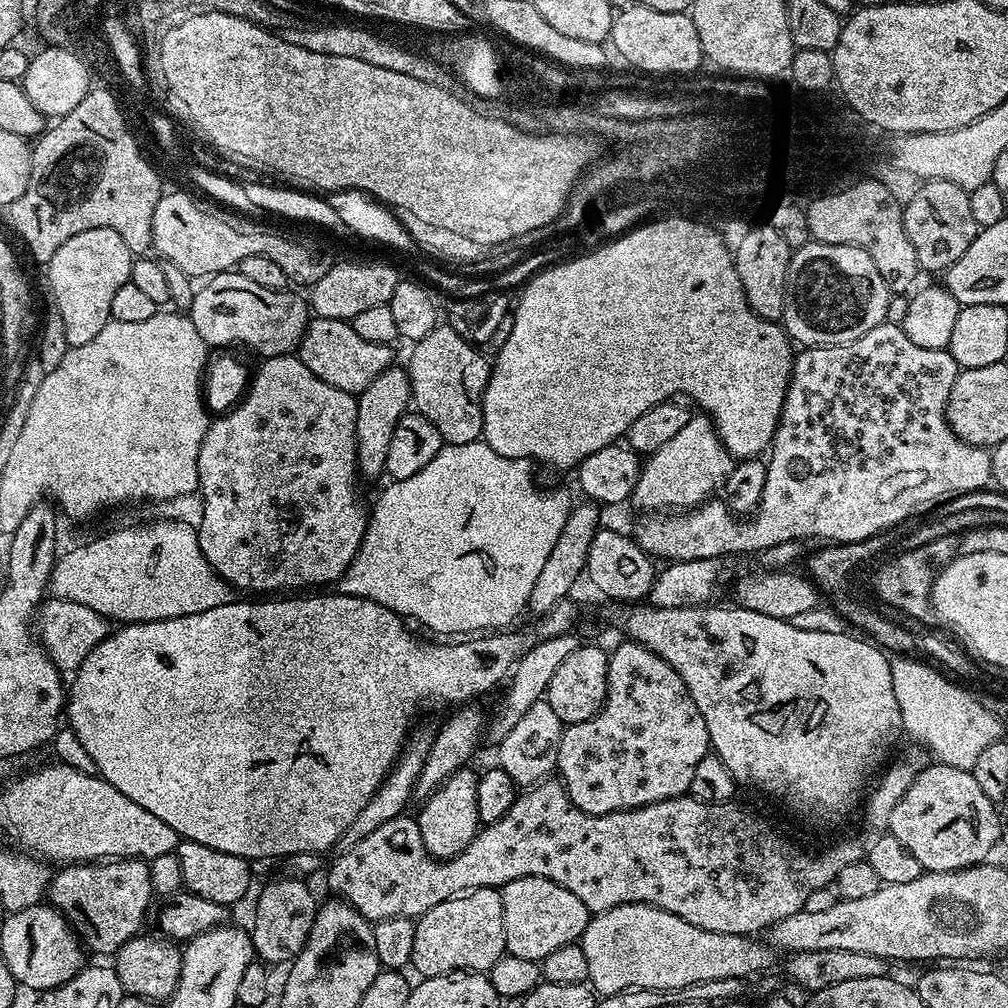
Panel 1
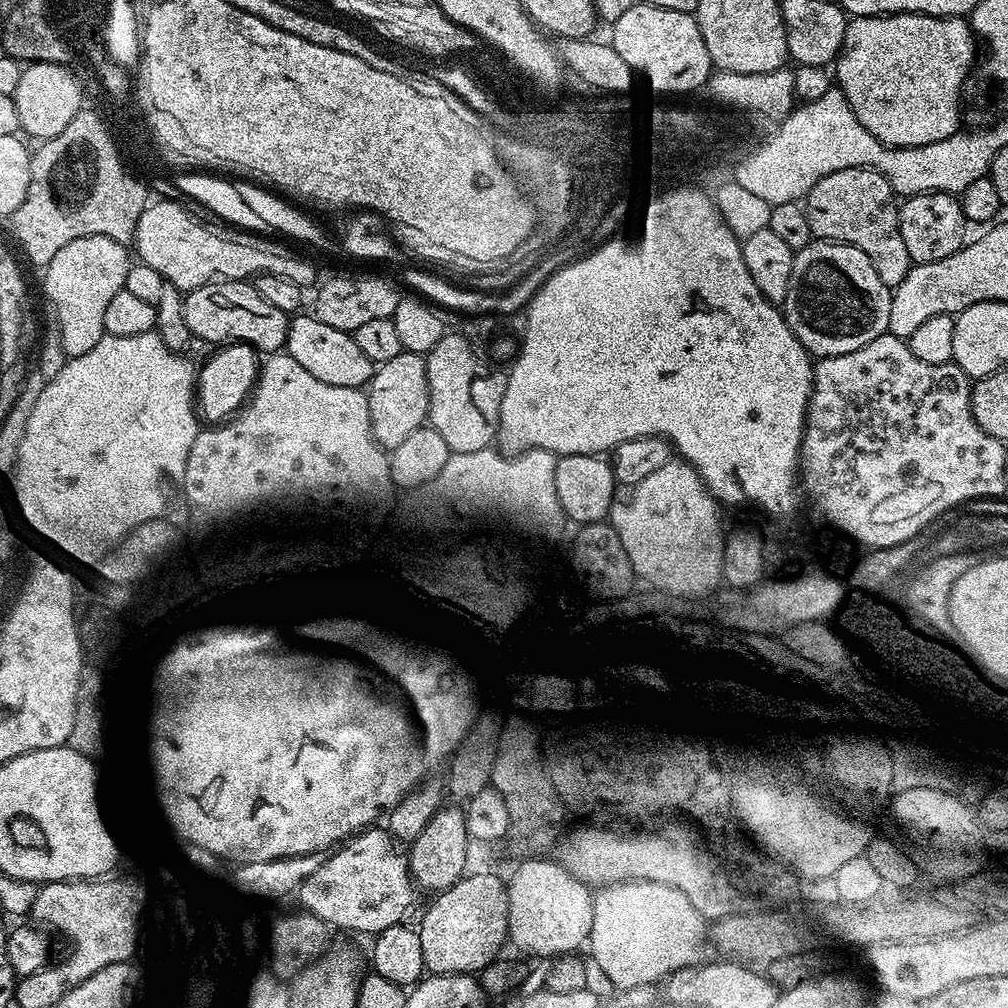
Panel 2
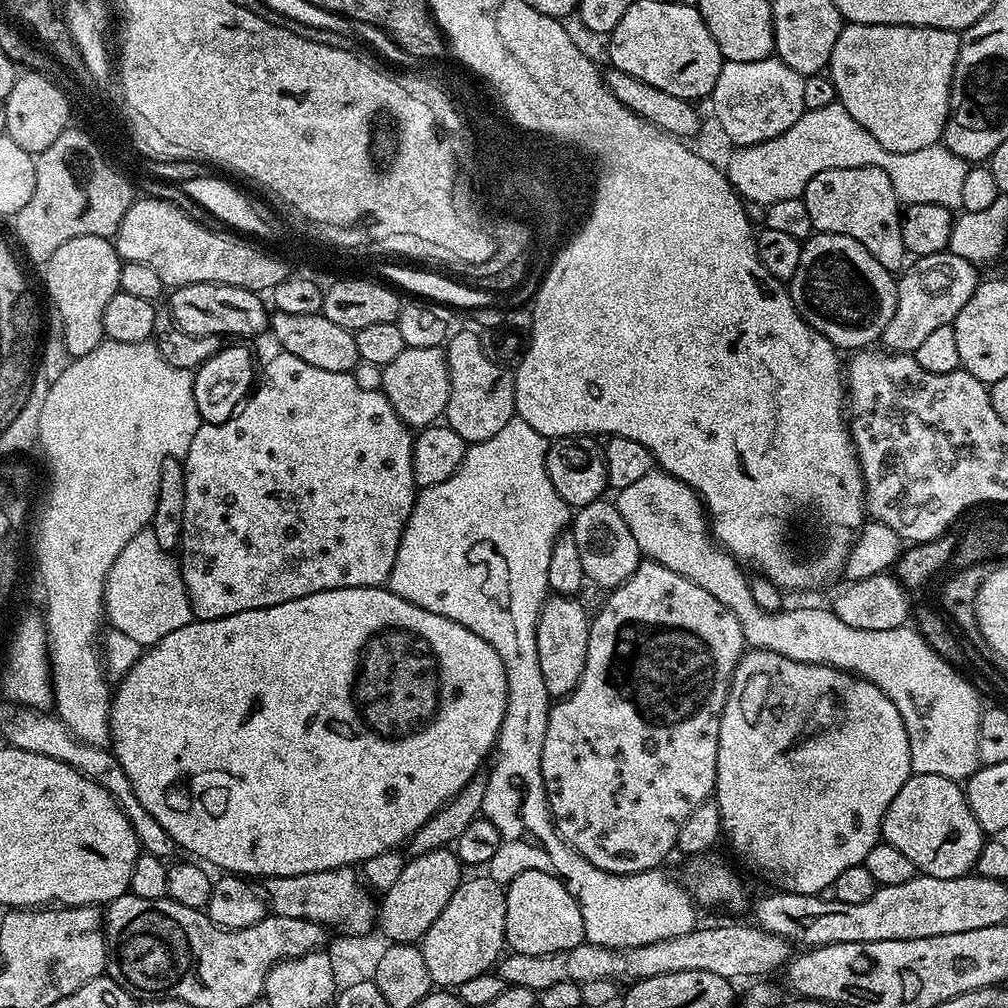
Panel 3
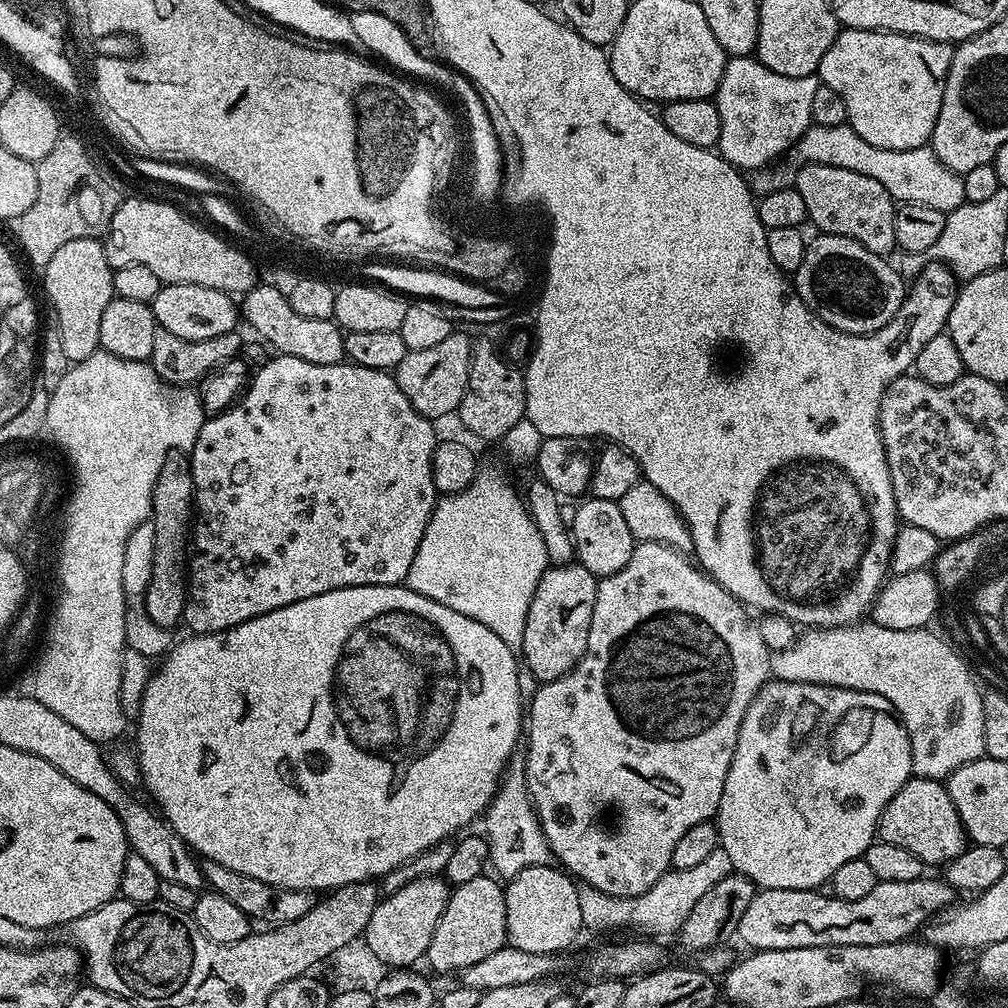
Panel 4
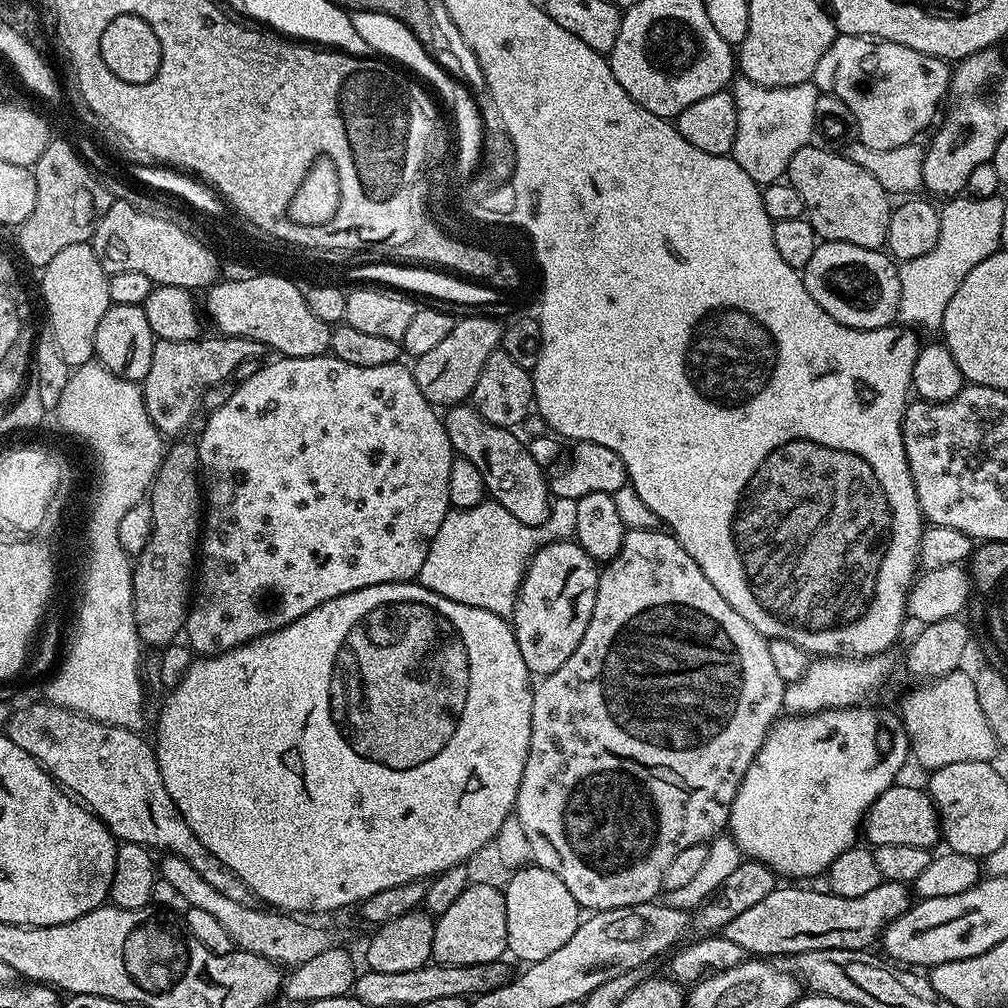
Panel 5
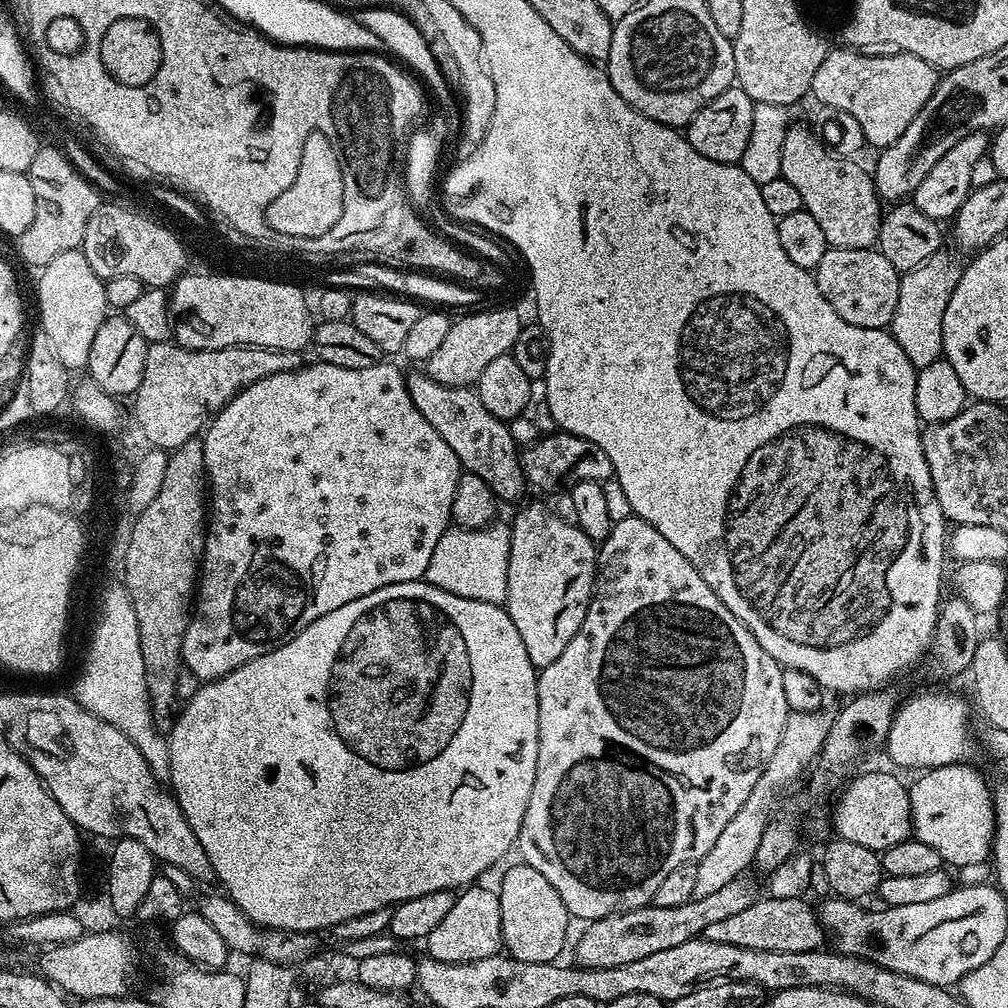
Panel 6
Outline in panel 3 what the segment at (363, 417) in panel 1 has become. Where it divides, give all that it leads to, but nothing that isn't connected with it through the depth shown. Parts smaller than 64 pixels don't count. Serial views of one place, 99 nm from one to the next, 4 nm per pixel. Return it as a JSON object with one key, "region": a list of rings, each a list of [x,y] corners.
{"region":[[[418,346],[404,348],[394,362],[383,365],[380,376],[379,391],[394,406],[398,418],[413,430],[423,430],[435,425],[446,410],[446,402],[450,398],[450,374],[448,358],[444,348]]]}

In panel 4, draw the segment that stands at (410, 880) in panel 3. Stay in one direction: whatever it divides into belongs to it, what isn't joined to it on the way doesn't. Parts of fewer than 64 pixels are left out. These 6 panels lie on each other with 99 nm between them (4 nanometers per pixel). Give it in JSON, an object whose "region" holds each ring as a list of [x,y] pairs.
{"region":[[[440,876],[418,878],[402,890],[385,895],[379,906],[366,922],[363,938],[371,950],[377,954],[381,962],[389,969],[412,968],[428,955],[430,938],[434,938],[434,930],[438,930],[438,918],[442,918],[442,910],[446,910],[446,902],[450,895],[447,879]]]}

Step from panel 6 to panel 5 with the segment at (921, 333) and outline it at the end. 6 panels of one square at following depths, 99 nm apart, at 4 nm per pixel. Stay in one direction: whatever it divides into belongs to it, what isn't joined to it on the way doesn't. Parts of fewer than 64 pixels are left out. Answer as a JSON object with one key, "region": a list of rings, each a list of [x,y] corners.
{"region":[[[999,195],[986,199],[953,197],[940,211],[939,238],[934,249],[919,258],[901,261],[899,270],[899,321],[907,327],[939,331],[946,306],[975,266],[1001,249],[1006,208]]]}

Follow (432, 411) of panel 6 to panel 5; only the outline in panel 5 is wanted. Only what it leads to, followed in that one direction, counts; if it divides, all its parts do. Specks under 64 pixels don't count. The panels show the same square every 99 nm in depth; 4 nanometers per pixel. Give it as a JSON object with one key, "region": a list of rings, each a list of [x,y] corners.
{"region":[[[468,402],[451,405],[443,413],[442,419],[453,453],[459,459],[474,462],[474,467],[482,473],[485,493],[495,503],[508,507],[518,522],[530,529],[540,530],[552,512],[550,480],[545,469],[540,468],[534,458],[530,458],[527,443],[523,439],[520,441],[513,429],[486,422],[482,414],[478,414],[478,410]]]}

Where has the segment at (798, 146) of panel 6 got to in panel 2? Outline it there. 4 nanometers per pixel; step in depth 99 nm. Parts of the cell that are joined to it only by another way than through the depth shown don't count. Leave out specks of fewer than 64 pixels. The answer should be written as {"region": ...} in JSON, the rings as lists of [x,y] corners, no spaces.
{"region":[[[847,168],[831,172],[808,191],[802,203],[806,218],[810,218],[813,237],[831,240],[837,244],[849,244],[862,250],[868,255],[870,262],[874,262],[874,270],[878,270],[878,276],[882,278],[882,282],[886,282],[888,288],[897,288],[902,278],[906,278],[906,274],[912,269],[913,262],[910,253],[906,251],[906,242],[902,242],[898,193],[892,189],[881,172],[874,168]]]}

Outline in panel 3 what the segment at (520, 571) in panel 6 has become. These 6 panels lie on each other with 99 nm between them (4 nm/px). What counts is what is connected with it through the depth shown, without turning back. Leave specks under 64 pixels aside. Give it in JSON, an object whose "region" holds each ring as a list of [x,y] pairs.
{"region":[[[549,595],[536,624],[538,666],[542,666],[542,678],[546,681],[546,690],[552,698],[569,696],[578,686],[582,670],[586,666],[590,612],[578,601],[579,599],[570,596]]]}

